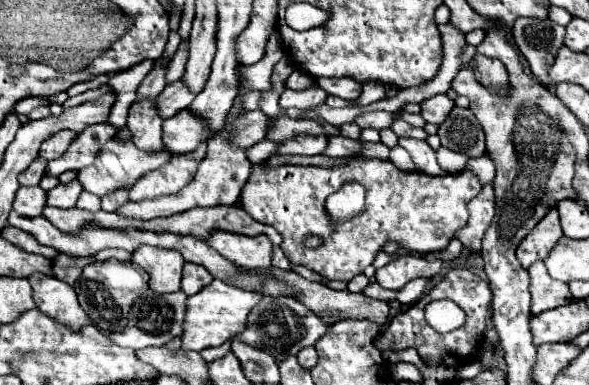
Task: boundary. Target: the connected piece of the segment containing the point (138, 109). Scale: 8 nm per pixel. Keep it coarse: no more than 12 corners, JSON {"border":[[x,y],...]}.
{"border":[[157,98],[129,108],[127,126],[141,150],[161,150]]}

